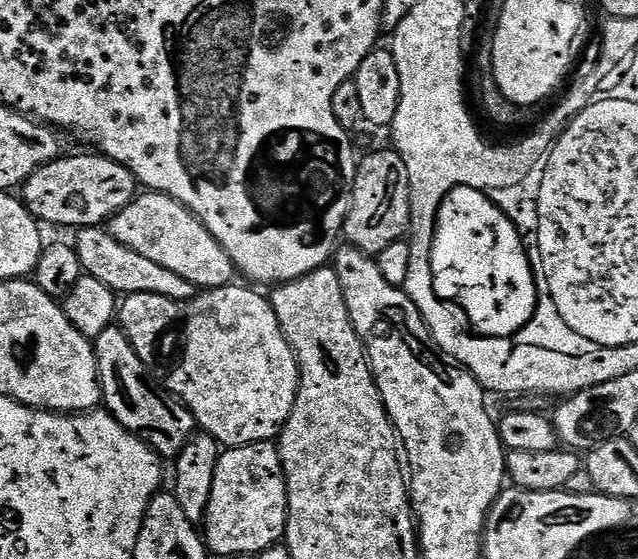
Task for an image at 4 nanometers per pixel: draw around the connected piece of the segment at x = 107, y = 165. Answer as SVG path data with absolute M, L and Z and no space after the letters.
M101 153L93 154L67 154L65 157L53 159L30 175L21 188L20 195L35 219L43 224L51 223L54 227L100 227L113 219L133 199L138 198L138 179L124 164L112 161Z

